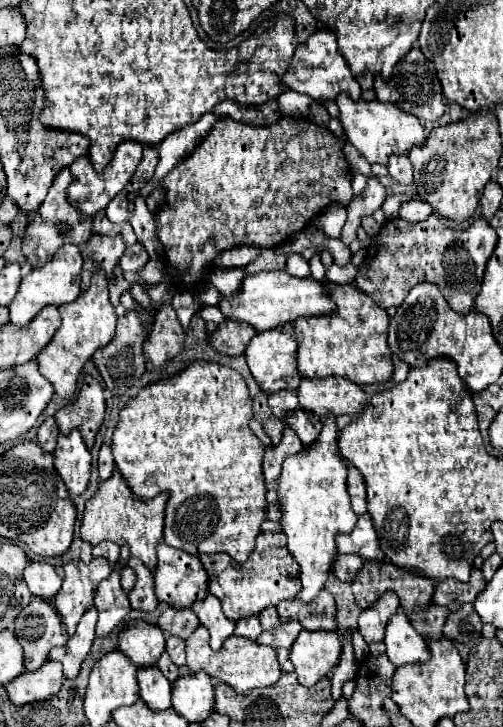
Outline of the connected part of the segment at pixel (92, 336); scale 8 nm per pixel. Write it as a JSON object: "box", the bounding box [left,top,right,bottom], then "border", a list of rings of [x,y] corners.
{"box":[36,273,118,401],"border":[[[96,273],[92,277],[92,283],[90,283],[86,293],[82,293],[74,303],[68,303],[68,305],[58,307],[58,309],[60,309],[60,315],[62,315],[62,325],[56,331],[52,343],[48,343],[48,347],[44,347],[44,351],[40,351],[36,361],[38,361],[40,373],[52,383],[54,393],[58,397],[70,401],[72,395],[76,393],[78,377],[80,377],[86,361],[98,349],[106,347],[114,339],[118,317],[114,313],[114,305],[110,303],[110,297],[108,297],[106,275]]]}

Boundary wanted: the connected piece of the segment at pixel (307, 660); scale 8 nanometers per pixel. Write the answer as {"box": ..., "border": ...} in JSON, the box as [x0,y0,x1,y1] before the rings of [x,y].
{"box":[290,631,342,687],"border":[[[300,631],[290,649],[298,681],[304,687],[316,685],[340,661],[342,645],[332,631]]]}

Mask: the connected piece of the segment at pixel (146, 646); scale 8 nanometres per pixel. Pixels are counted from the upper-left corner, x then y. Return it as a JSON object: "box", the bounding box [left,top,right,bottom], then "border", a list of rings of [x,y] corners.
{"box":[118,621,166,667],"border":[[[134,621],[130,627],[118,633],[118,649],[136,665],[152,667],[164,653],[166,637],[164,633],[150,623]]]}

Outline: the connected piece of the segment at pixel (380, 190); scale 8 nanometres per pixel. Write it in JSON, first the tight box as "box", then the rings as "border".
{"box":[340,177,386,245],"border":[[[370,177],[366,189],[360,195],[356,195],[346,207],[348,219],[346,219],[346,225],[342,229],[342,237],[340,237],[346,245],[350,245],[356,239],[356,231],[358,231],[362,219],[372,215],[376,209],[380,209],[384,199],[386,199],[384,187],[380,185],[380,181],[376,177]]]}

